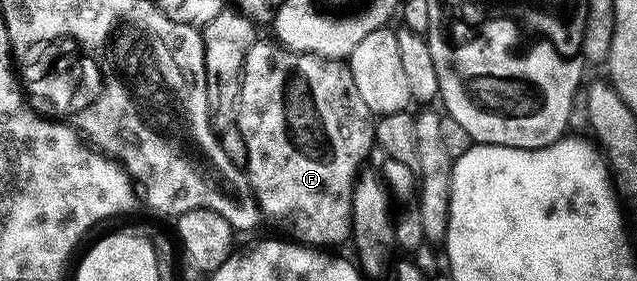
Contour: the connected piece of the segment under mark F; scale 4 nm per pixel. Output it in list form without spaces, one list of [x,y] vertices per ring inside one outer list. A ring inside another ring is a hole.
[[[256,40],[247,50],[244,56],[242,82],[239,94],[239,114],[237,125],[241,136],[245,136],[245,148],[247,149],[247,165],[245,178],[251,181],[250,193],[255,196],[255,203],[259,205],[260,215],[267,218],[279,230],[284,230],[288,239],[312,248],[331,248],[327,246],[339,246],[343,241],[352,237],[351,233],[351,201],[355,192],[355,183],[364,169],[367,157],[375,146],[375,123],[371,109],[361,100],[361,92],[357,92],[357,84],[353,84],[350,65],[338,58],[328,58],[319,53],[291,50],[290,47],[280,44],[278,41],[262,42]]]

